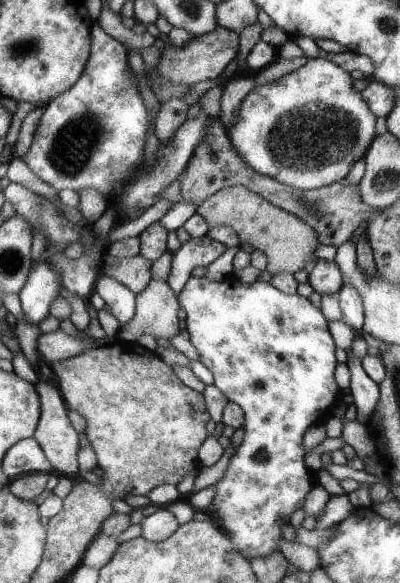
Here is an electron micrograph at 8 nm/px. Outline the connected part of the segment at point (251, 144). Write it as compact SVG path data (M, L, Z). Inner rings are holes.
M308 58L295 71L271 83L254 86L242 100L239 112L227 131L232 145L254 171L283 184L311 190L346 178L356 161L369 151L376 135L377 115L353 86L350 72L324 58Z

